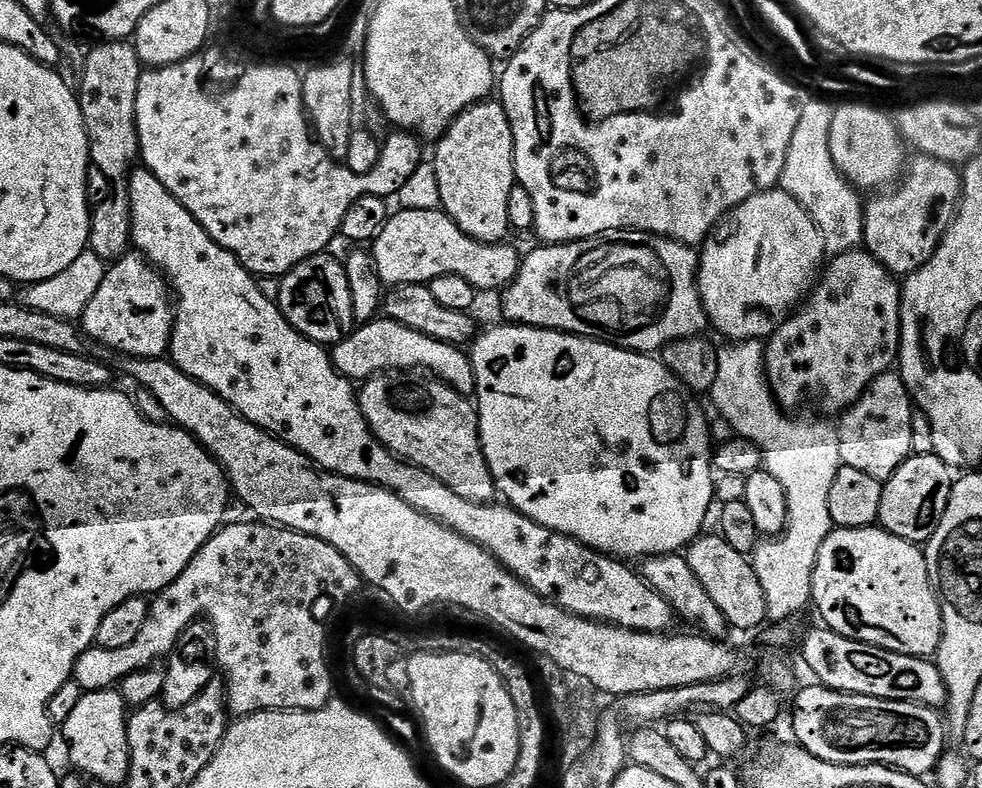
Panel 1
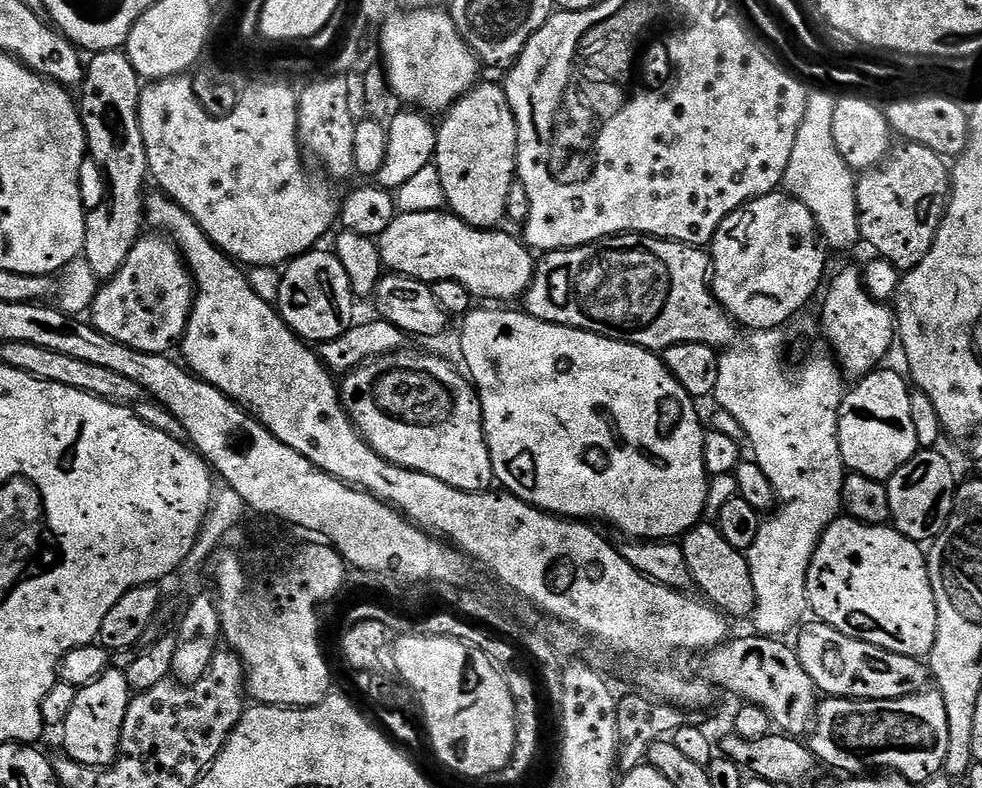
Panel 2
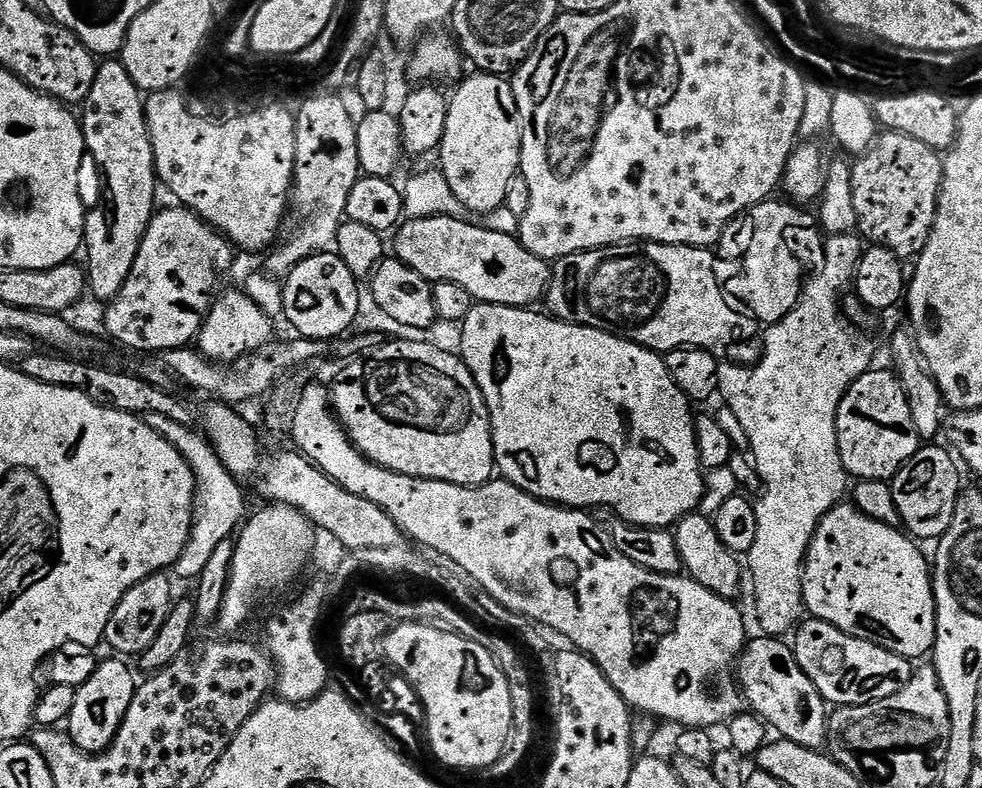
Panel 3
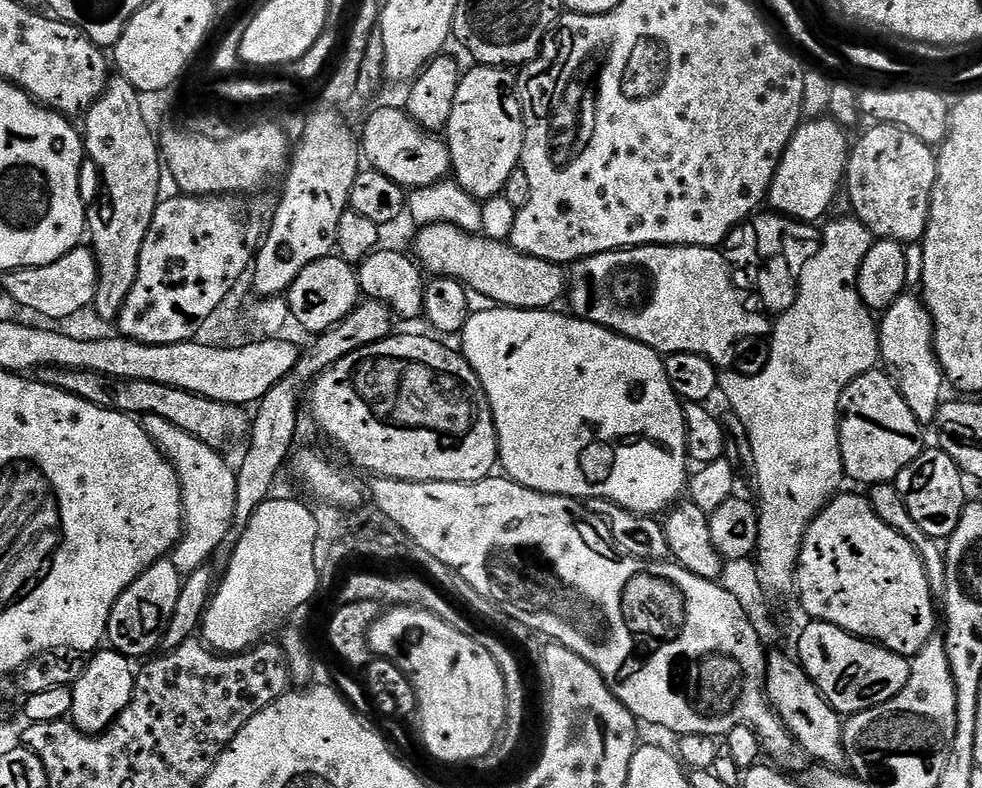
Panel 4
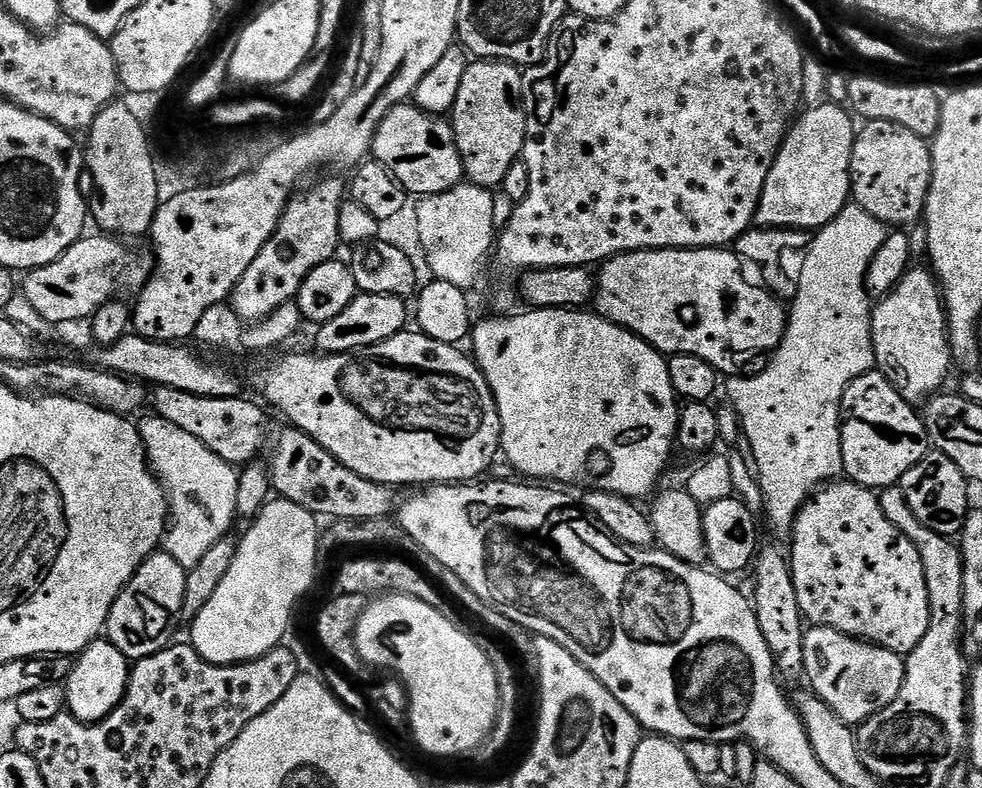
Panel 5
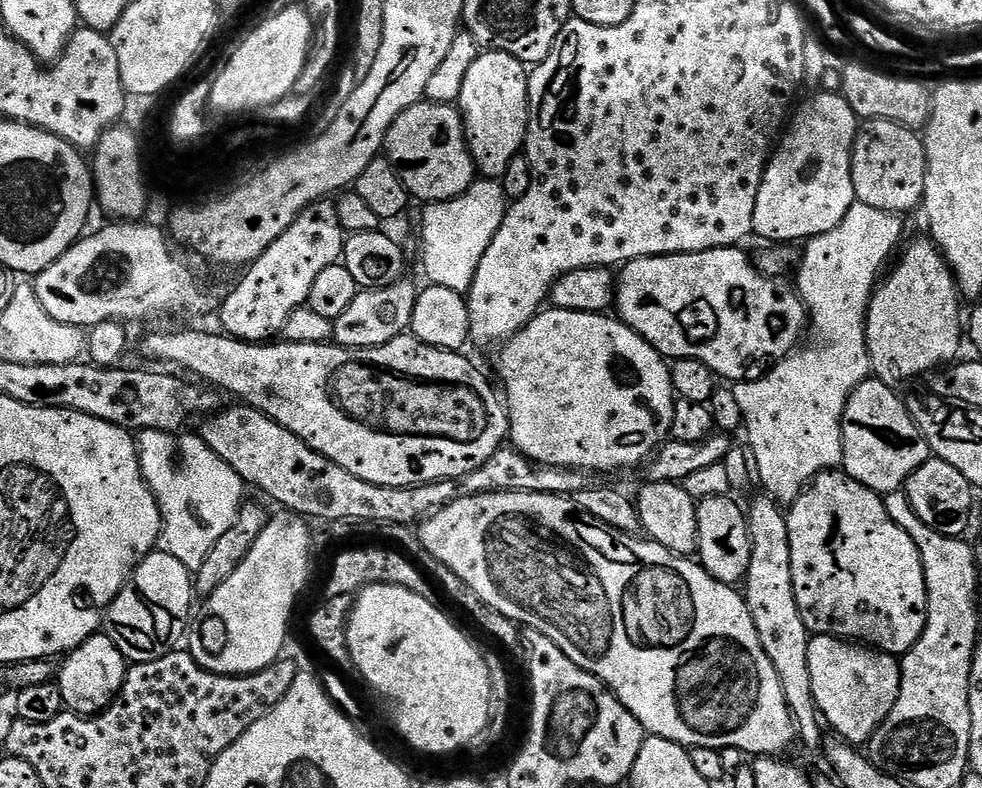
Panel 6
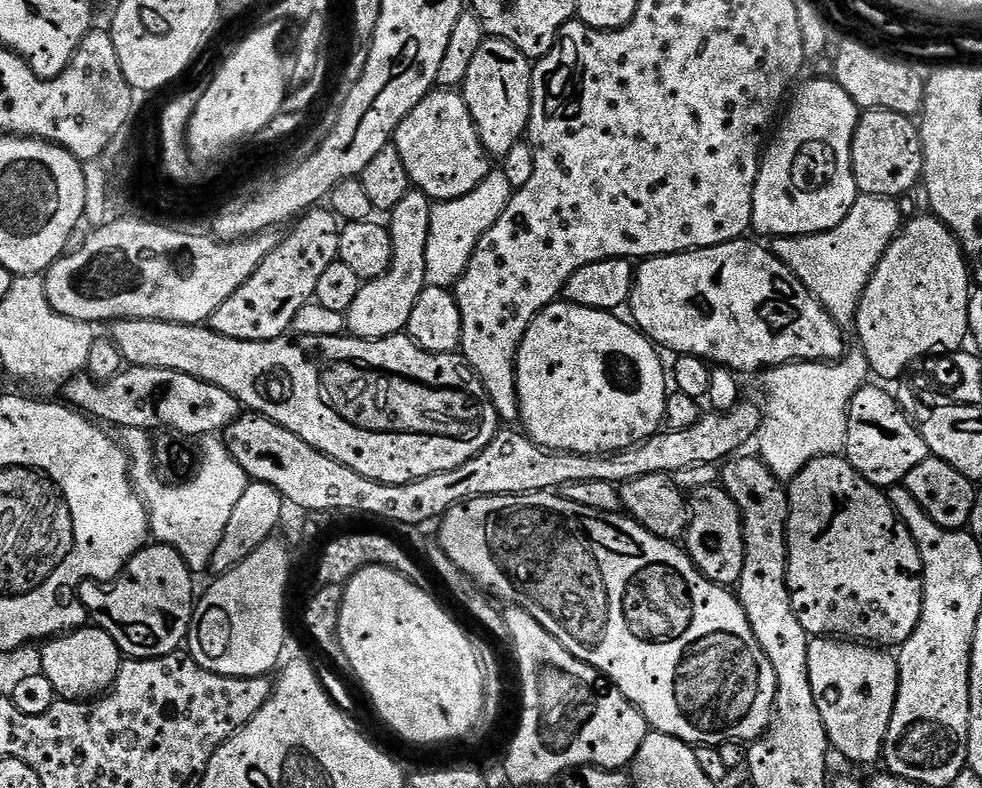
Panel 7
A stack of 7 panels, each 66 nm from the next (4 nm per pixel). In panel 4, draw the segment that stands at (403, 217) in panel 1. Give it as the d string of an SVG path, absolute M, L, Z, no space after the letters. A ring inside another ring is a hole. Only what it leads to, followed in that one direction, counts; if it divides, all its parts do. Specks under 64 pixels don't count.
M425 224L419 229L416 236L415 259L421 269L433 277L448 276L451 280L458 280L465 288L485 296L485 301L502 308L535 308L551 309L553 306L565 299L566 289L569 285L568 272L561 265L551 264L548 260L527 256L512 247L511 243L500 240L487 240L484 234L473 234L455 228L453 224Z

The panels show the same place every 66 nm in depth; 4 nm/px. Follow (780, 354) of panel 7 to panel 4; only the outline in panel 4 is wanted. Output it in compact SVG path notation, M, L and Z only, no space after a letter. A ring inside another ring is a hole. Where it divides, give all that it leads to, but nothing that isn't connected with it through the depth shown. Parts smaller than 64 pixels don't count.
M644 244L640 248L618 248L614 252L603 252L602 254L594 254L587 256L584 260L577 260L571 265L568 272L569 285L566 289L566 304L569 304L571 315L577 316L579 320L589 320L603 328L609 328L611 332L617 332L620 336L625 336L631 340L637 340L643 344L649 344L655 352L661 354L671 354L673 352L689 352L690 354L698 354L705 356L711 364L715 364L717 369L732 370L737 367L736 364L740 360L740 356L736 351L743 344L748 344L751 340L760 340L771 337L773 321L769 319L763 311L751 312L744 305L744 300L740 297L738 289L732 285L733 273L730 271L730 265L723 251L716 248L690 248L687 246L673 246L671 244Z

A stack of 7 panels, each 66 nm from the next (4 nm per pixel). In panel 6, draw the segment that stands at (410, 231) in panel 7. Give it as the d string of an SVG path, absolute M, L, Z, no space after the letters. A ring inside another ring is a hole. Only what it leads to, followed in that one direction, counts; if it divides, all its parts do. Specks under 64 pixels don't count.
M408 278L385 288L357 291L354 302L332 321L332 340L344 348L373 348L405 335L412 327L417 291L417 285L412 285Z

